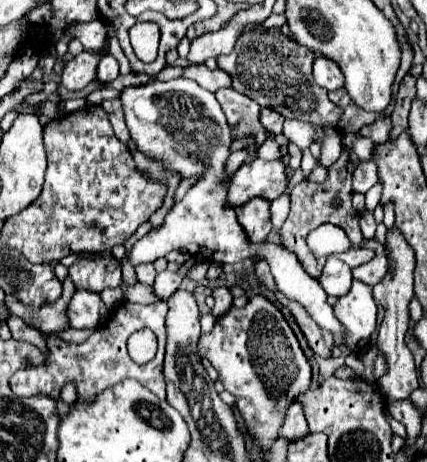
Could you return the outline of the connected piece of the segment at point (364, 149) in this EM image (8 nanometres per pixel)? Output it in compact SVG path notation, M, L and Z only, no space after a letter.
M357 137L355 141L353 141L353 151L361 157L361 159L369 159L369 157L373 157L373 141L369 139L369 137Z

